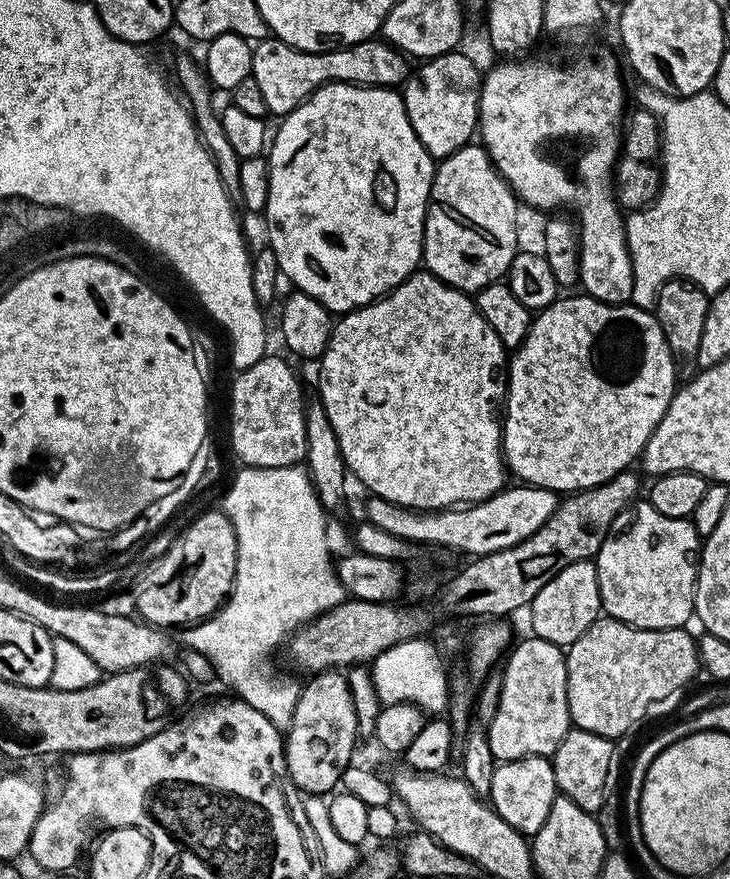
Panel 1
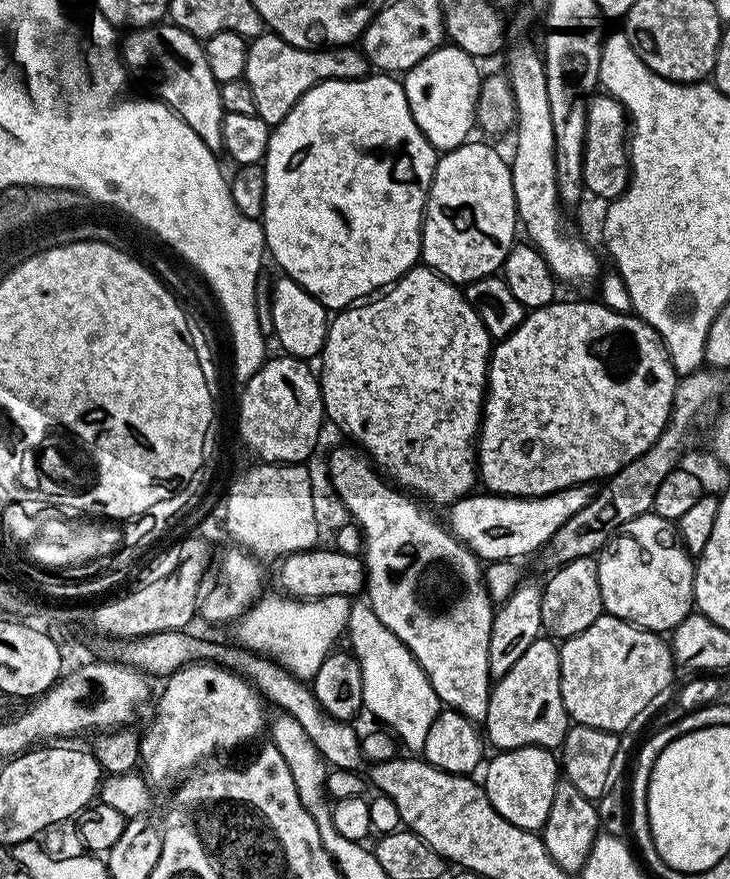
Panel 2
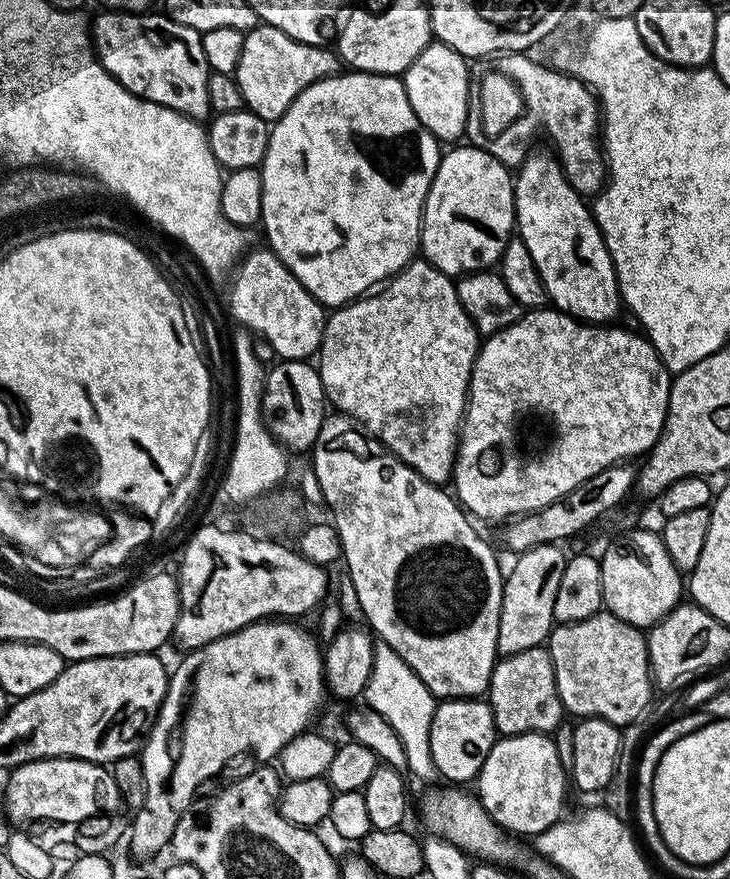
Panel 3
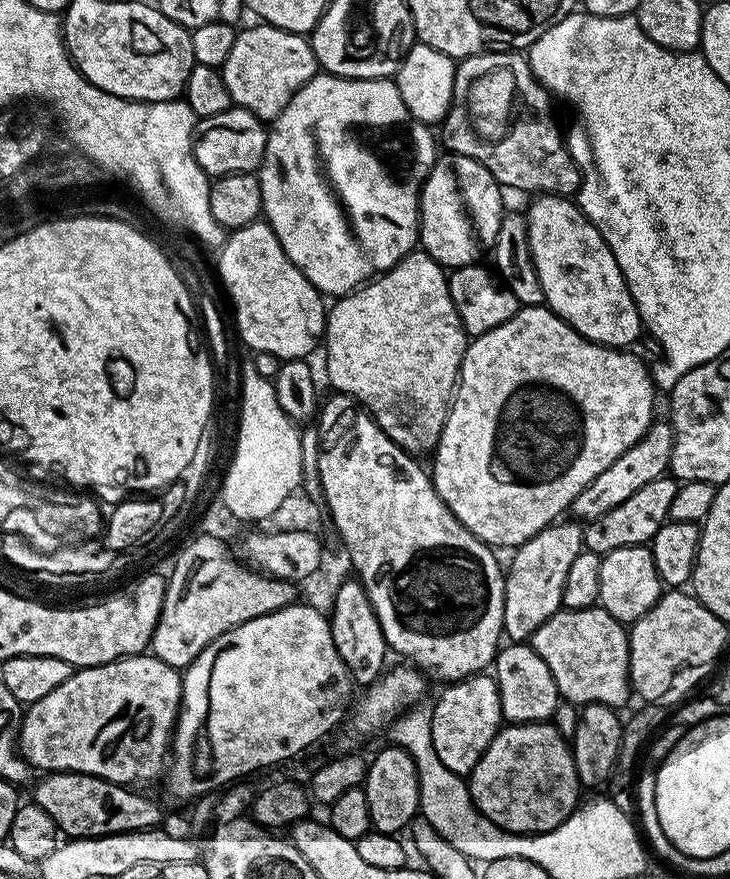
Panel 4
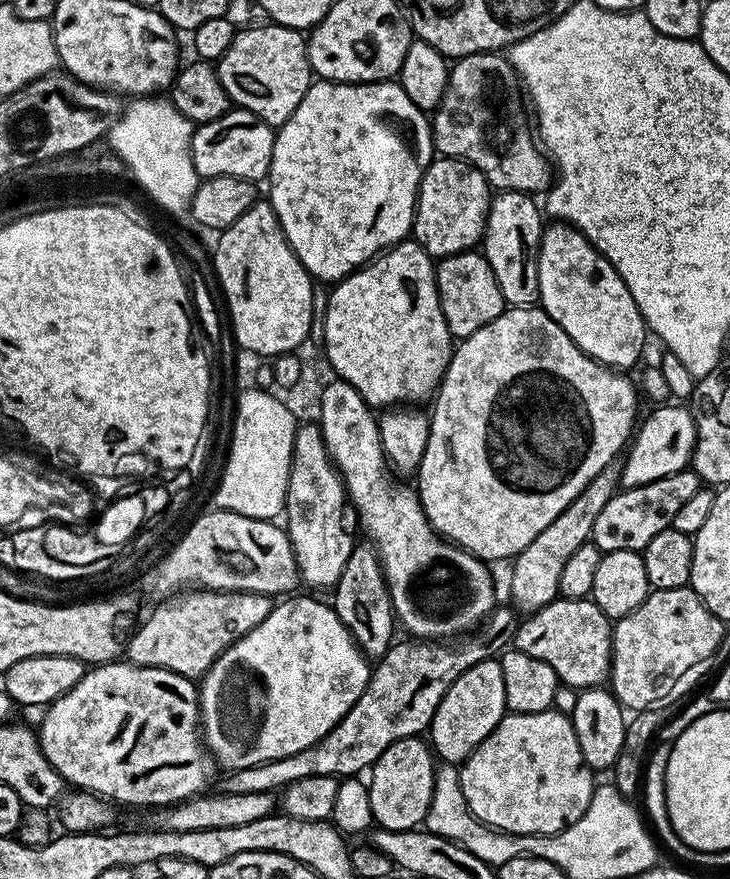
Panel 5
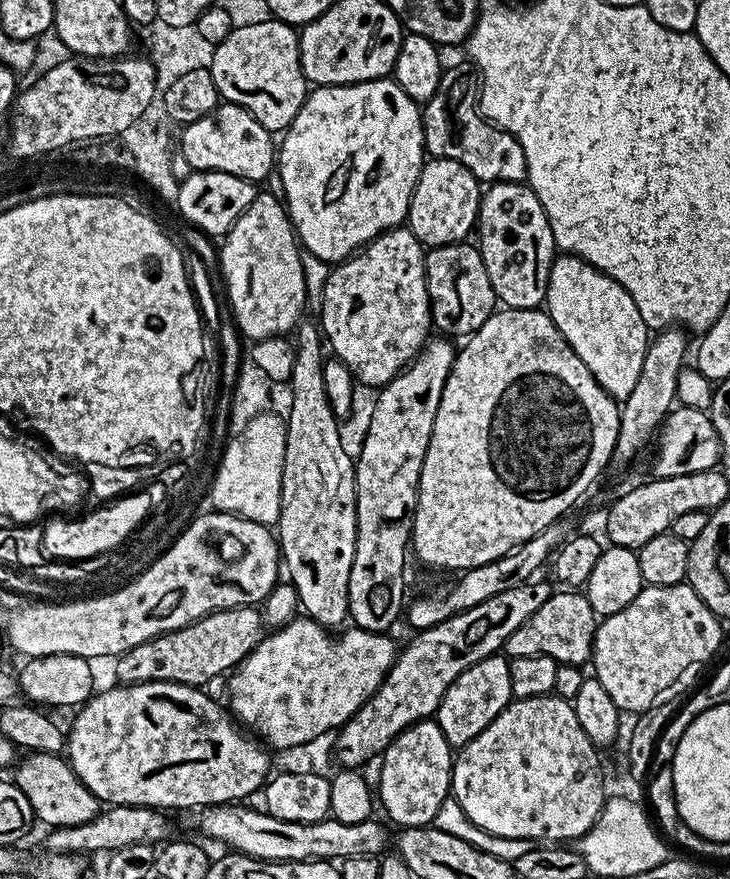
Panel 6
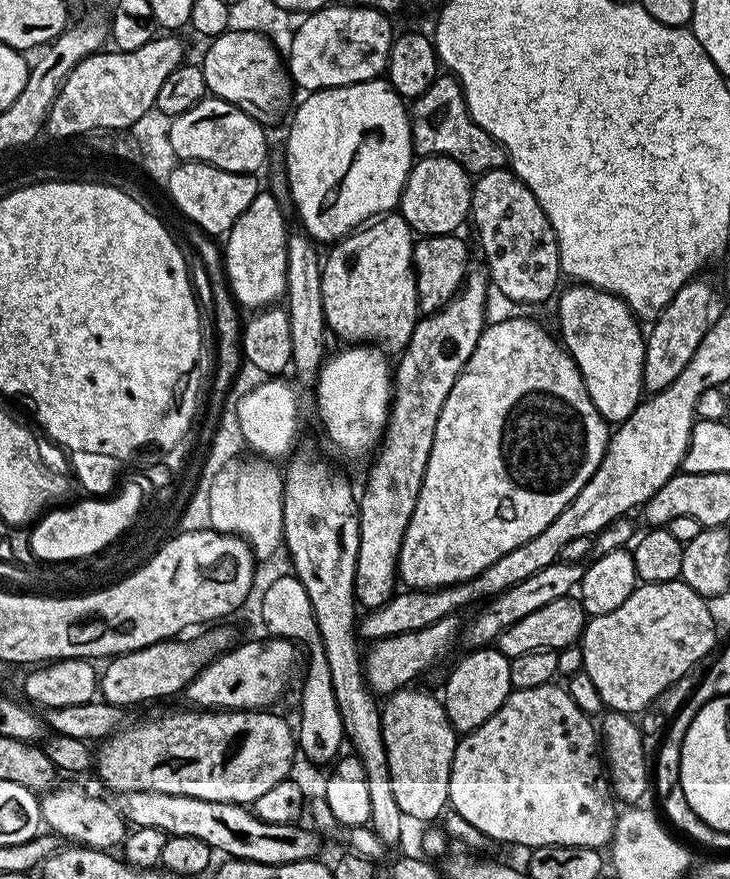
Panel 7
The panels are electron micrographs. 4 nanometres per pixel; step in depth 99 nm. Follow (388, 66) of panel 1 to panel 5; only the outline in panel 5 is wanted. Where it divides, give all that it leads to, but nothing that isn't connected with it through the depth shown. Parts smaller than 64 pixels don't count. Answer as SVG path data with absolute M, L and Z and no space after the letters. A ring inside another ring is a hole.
M264 22L261 28L241 27L230 50L218 61L218 71L229 101L273 126L290 119L314 82L305 33L275 22Z

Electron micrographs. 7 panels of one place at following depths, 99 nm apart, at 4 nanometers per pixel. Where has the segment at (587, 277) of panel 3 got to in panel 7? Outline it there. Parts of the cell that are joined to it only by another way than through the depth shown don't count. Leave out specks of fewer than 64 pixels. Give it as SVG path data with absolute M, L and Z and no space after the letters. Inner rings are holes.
M576 282L571 286L558 296L559 339L578 366L598 414L609 425L619 426L634 414L642 399L645 333L642 330L640 333L641 325L626 301L588 284Z

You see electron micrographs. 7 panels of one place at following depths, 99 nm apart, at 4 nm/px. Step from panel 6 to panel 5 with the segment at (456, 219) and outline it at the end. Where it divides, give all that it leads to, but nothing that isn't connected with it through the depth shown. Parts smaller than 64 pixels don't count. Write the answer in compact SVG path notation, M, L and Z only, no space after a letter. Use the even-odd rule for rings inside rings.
M436 158L428 165L420 183L420 194L416 197L414 239L433 258L453 256L459 252L475 249L483 241L484 227L488 221L490 185L488 179L472 164L464 160Z

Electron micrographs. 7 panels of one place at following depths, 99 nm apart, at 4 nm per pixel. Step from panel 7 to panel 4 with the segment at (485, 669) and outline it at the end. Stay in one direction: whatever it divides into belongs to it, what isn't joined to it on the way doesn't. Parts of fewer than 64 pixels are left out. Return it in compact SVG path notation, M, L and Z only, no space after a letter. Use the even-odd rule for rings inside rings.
M492 674L467 676L464 680L449 683L445 688L448 689L437 698L436 704L431 705L434 750L449 770L464 778L474 770L502 727L500 691Z

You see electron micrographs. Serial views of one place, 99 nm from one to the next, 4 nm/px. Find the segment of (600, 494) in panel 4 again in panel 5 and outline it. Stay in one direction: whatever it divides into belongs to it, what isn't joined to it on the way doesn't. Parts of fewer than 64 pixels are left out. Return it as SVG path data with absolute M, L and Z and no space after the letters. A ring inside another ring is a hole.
M664 402L654 408L656 409L639 423L631 439L631 447L623 457L624 469L620 483L624 488L646 486L646 482L666 478L666 474L683 472L691 465L692 451L696 448L696 417L687 407L676 402Z

